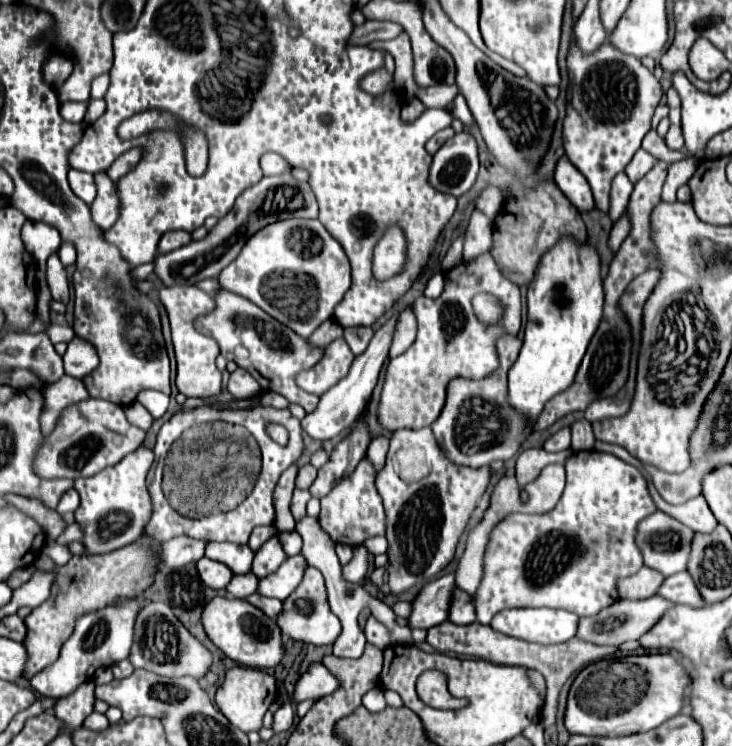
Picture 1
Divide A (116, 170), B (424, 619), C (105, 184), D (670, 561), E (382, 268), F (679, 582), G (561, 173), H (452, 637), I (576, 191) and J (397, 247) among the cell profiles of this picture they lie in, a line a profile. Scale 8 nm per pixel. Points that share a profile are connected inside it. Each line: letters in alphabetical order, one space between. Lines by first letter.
A
B
C
D
E J
F
G I
H

